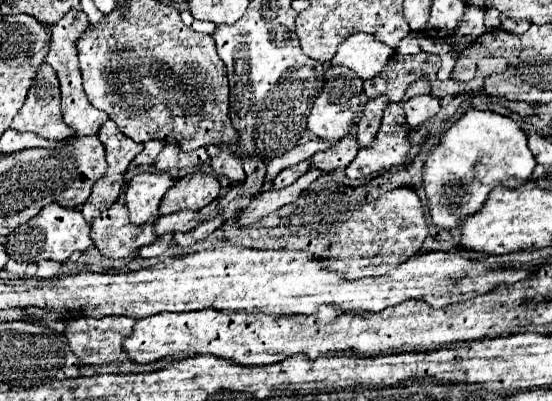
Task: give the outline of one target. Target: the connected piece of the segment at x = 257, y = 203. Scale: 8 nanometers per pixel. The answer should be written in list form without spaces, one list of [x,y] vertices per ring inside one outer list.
[[[310,169],[310,171],[306,171],[298,181],[294,181],[292,185],[288,185],[288,187],[284,187],[284,189],[270,189],[270,191],[260,193],[258,197],[254,197],[254,199],[250,201],[248,209],[242,209],[242,211],[240,211],[238,223],[240,223],[240,225],[256,223],[256,221],[264,219],[268,213],[280,209],[282,205],[296,201],[296,199],[300,197],[300,193],[306,191],[308,185],[310,185],[312,181],[316,181],[320,175],[322,175],[322,171]]]

